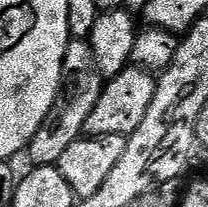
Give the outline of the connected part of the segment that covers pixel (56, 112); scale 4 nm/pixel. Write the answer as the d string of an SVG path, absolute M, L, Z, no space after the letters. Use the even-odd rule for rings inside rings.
M74 39L66 49L65 61L62 65L66 83L60 88L60 93L51 106L50 113L37 133L34 134L27 146L27 154L31 163L38 167L58 164L61 154L65 153L73 141L79 139L86 130L89 115L100 100L105 86L105 79L95 63L95 54L90 42L86 39Z

